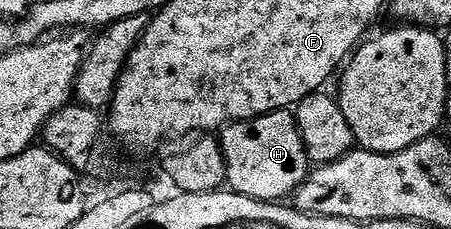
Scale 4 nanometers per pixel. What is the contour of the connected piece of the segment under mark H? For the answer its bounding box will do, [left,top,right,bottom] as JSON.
[220,110,312,203]

